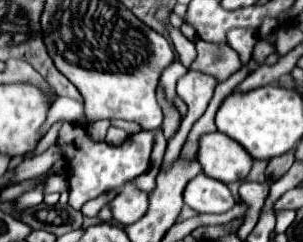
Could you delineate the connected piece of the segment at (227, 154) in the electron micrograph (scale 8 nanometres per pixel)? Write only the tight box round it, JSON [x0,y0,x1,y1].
[197,131,253,183]

